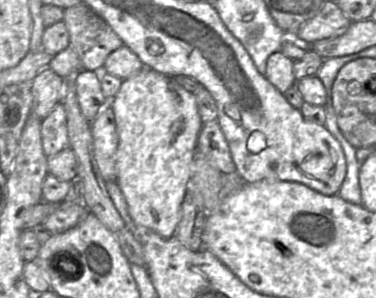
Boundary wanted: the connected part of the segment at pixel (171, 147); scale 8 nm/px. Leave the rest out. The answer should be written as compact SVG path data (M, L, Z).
M143 67L122 81L109 105L114 113L119 138L115 155L116 182L126 200L130 217L137 227L147 228L162 238L175 236L182 202L192 176L194 149L203 126L195 95L178 84L174 77Z

